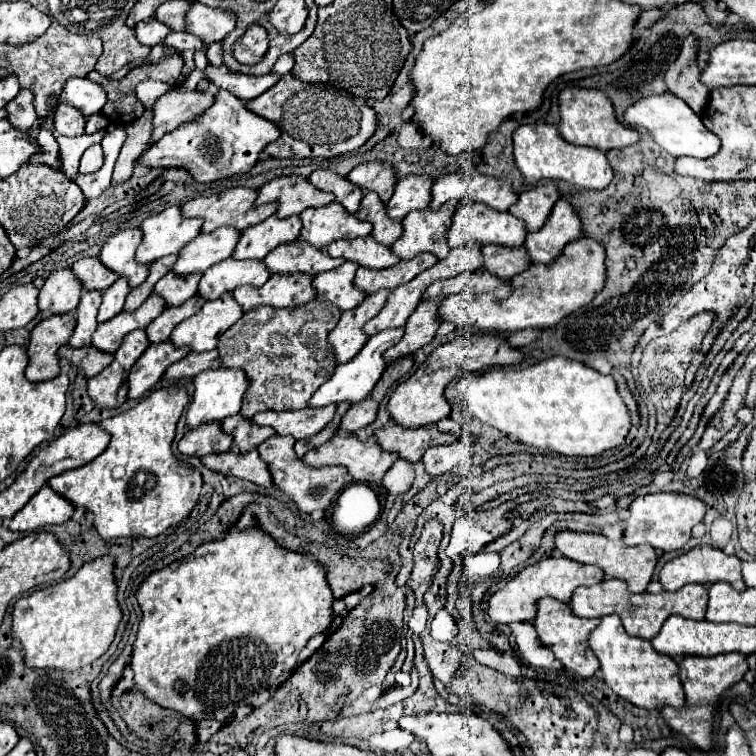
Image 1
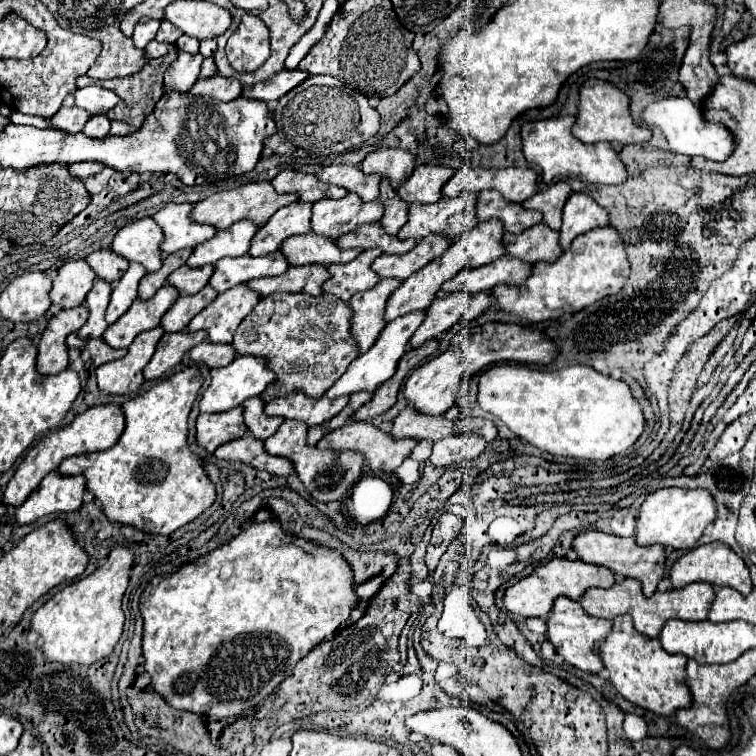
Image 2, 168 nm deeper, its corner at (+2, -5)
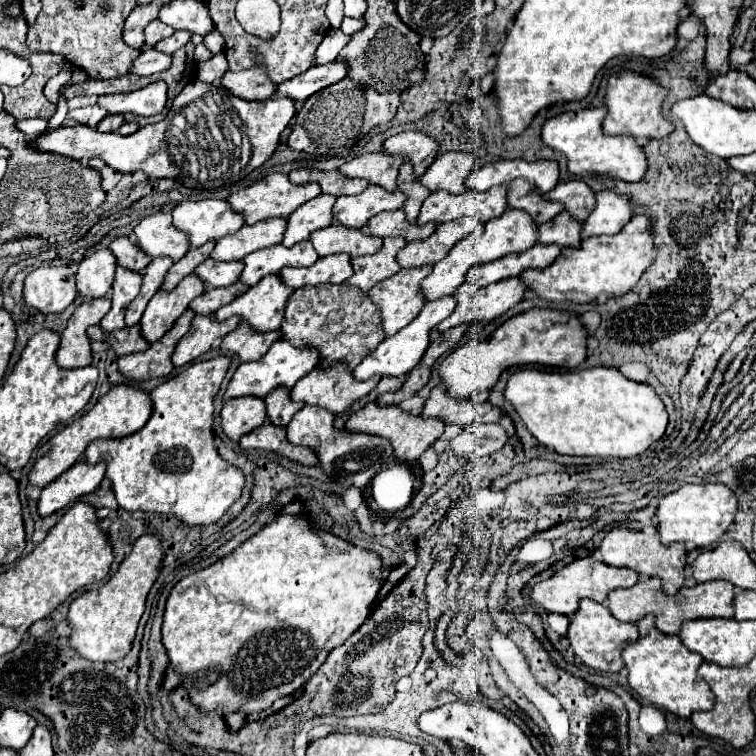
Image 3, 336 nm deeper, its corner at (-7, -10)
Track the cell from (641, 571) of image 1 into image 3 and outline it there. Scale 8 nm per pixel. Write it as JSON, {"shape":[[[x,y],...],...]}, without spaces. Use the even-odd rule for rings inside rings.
{"shape":[[[624,527],[612,529],[606,539],[600,545],[602,561],[614,567],[630,567],[638,571],[642,577],[660,577],[664,581],[664,591],[668,595],[676,595],[678,589],[684,585],[684,569],[686,569],[686,545],[684,543],[672,543],[662,545],[658,535],[646,535],[642,531],[628,531]]]}

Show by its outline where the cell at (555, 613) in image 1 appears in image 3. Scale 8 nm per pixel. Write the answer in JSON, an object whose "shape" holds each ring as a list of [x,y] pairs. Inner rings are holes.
{"shape":[[[582,599],[578,611],[570,617],[570,629],[568,629],[568,639],[570,639],[570,647],[572,651],[588,665],[594,667],[598,671],[604,673],[618,673],[624,663],[622,663],[622,649],[632,643],[638,641],[638,625],[636,623],[622,623],[616,621],[614,615],[610,613],[608,607],[592,601],[592,599]]]}

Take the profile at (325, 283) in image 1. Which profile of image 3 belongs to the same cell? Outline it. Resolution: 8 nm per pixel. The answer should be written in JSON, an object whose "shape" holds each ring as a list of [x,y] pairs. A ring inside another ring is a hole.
{"shape":[[[384,239],[384,245],[374,255],[362,255],[352,259],[354,275],[346,281],[350,285],[358,285],[362,291],[370,291],[378,281],[394,275],[394,271],[402,269],[396,261],[398,251],[406,245],[406,239]]]}

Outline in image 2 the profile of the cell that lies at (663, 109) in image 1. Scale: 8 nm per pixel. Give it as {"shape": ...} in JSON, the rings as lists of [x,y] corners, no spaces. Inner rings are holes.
{"shape":[[[677,96],[677,98],[665,98],[661,102],[653,102],[653,106],[647,106],[643,110],[643,120],[651,128],[659,128],[669,142],[671,150],[683,156],[703,156],[707,160],[725,160],[733,152],[733,136],[723,124],[711,124],[701,116],[701,108],[695,106],[689,98]]]}

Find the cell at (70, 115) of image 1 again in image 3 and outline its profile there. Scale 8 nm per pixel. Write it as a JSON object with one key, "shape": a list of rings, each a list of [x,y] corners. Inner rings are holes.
{"shape":[[[92,105],[92,107],[82,107],[82,109],[74,109],[74,111],[70,111],[68,113],[68,117],[76,123],[80,123],[80,125],[88,125],[88,127],[92,127],[92,129],[96,129],[96,125],[104,119],[108,115],[108,111],[104,109],[104,107],[100,107],[100,105]]]}

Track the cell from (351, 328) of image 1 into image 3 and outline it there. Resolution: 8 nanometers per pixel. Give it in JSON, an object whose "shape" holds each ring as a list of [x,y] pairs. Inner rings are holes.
{"shape":[[[432,267],[400,269],[370,289],[370,299],[382,311],[382,325],[386,335],[394,335],[406,327],[422,311],[426,301],[420,291],[420,283],[430,273],[430,269]]]}

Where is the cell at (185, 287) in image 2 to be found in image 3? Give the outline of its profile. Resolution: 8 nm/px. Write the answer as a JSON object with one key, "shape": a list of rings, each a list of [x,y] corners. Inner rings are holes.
{"shape":[[[206,259],[202,265],[196,267],[194,271],[208,287],[226,287],[238,281],[238,275],[242,273],[242,261],[214,261]]]}

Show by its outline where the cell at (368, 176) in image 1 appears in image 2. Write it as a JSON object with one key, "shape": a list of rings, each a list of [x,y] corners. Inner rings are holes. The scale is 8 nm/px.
{"shape":[[[399,148],[375,150],[361,162],[363,174],[379,174],[381,178],[387,178],[393,190],[397,190],[413,174],[413,170],[415,156]]]}

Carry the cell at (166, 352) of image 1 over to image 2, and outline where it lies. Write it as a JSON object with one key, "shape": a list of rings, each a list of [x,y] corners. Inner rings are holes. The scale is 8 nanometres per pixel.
{"shape":[[[173,332],[173,334],[163,334],[163,338],[157,344],[157,350],[153,354],[153,358],[149,360],[149,364],[143,370],[143,378],[145,382],[155,382],[159,378],[163,378],[173,366],[177,366],[183,356],[197,344],[201,344],[205,340],[205,332]]]}

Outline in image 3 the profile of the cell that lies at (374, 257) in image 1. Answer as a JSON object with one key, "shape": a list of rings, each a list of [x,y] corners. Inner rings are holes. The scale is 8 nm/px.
{"shape":[[[382,211],[370,219],[370,223],[364,227],[366,233],[376,237],[404,237],[406,241],[426,239],[436,229],[436,223],[416,225],[408,223],[404,211]]]}

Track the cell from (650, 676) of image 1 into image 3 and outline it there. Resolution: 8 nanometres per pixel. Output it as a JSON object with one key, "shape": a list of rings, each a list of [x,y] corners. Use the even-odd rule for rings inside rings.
{"shape":[[[648,615],[637,622],[640,639],[636,643],[630,643],[626,645],[626,649],[622,651],[622,659],[628,667],[628,681],[630,681],[630,687],[634,689],[634,693],[640,695],[640,699],[644,703],[652,703],[660,709],[666,709],[682,719],[690,719],[692,713],[696,711],[706,711],[706,709],[712,709],[714,707],[714,693],[712,689],[708,687],[708,683],[698,675],[698,667],[702,665],[702,655],[698,653],[692,653],[688,651],[682,643],[680,643],[680,637],[678,635],[666,635],[662,631],[658,631],[655,625],[655,617]]]}

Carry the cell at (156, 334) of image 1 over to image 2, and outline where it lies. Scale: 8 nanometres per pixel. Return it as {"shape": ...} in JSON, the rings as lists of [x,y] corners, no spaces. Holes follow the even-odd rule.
{"shape":[[[205,286],[199,294],[193,296],[181,296],[169,312],[165,312],[165,316],[161,318],[159,328],[163,328],[165,332],[181,332],[185,330],[185,326],[189,324],[189,320],[199,314],[205,306],[209,306],[209,302],[213,302],[217,298],[217,292],[213,292],[209,286]]]}

